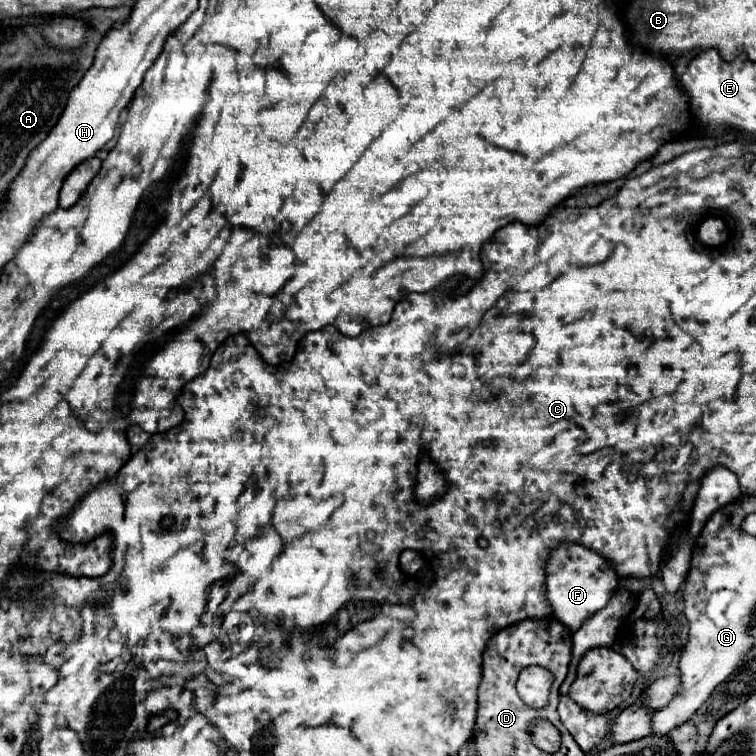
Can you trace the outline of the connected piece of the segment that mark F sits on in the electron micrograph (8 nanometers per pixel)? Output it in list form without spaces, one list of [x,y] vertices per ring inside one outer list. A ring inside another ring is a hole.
[[[560,542],[548,556],[546,564],[546,600],[552,606],[552,616],[576,632],[584,620],[602,610],[618,588],[618,578],[612,566],[594,550],[580,544]]]

